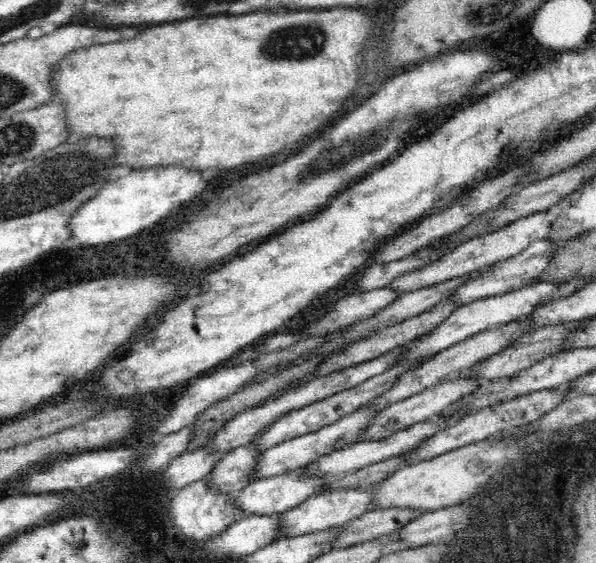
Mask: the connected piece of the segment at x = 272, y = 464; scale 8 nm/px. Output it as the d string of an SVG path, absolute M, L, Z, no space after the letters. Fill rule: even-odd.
M368 406L366 409L361 408L348 416L338 419L331 425L313 431L313 433L308 433L296 437L295 439L284 441L283 443L266 449L264 452L260 453L260 456L256 461L256 473L258 473L258 479L283 475L283 473L287 471L293 471L293 469L304 467L312 461L315 461L318 457L331 453L333 450L343 449L345 446L359 442L360 435L364 432L364 429L381 410L382 409L373 409Z

